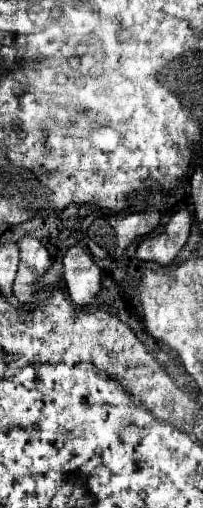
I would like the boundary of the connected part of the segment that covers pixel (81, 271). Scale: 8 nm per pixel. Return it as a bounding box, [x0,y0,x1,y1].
[64,246,102,306]

